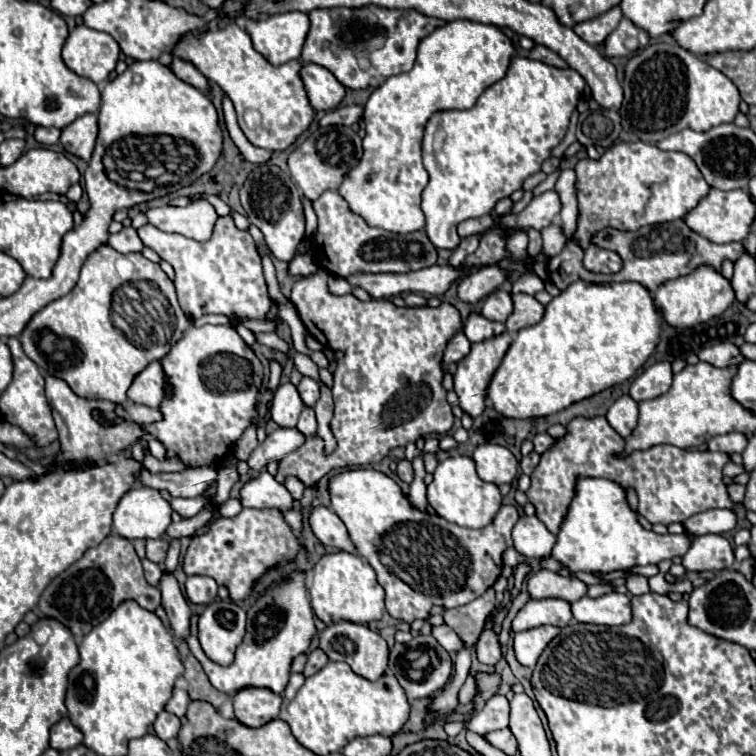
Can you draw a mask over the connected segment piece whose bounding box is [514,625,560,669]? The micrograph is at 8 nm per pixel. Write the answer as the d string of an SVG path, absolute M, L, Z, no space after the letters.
M542 625L542 627L534 627L534 629L526 629L514 635L514 651L516 651L516 659L526 665L532 667L536 665L540 653L546 649L546 645L560 633L558 627L554 625Z

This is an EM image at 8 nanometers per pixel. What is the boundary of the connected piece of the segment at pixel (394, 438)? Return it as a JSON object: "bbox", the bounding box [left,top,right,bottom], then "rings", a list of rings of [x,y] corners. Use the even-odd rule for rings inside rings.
{"bbox":[274,267,464,485],"rings":[[[322,267],[316,273],[298,279],[292,287],[290,299],[306,331],[324,347],[342,353],[334,371],[334,417],[330,421],[338,447],[334,453],[324,455],[320,437],[306,439],[300,449],[288,453],[280,461],[278,473],[274,475],[280,483],[286,475],[296,475],[304,481],[304,485],[314,485],[330,469],[354,469],[378,463],[396,447],[404,447],[426,435],[446,435],[452,429],[454,415],[450,403],[446,401],[446,389],[442,387],[442,355],[446,343],[464,327],[462,317],[454,305],[442,301],[438,307],[396,307],[388,299],[372,299],[364,303],[350,293],[336,297],[326,287],[326,271],[322,271]]]}

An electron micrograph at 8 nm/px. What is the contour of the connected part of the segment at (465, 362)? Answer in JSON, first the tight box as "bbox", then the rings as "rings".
{"bbox":[454,333,512,419],"rings":[[[508,333],[474,343],[470,355],[458,363],[458,371],[454,375],[454,391],[460,397],[462,411],[472,419],[484,411],[486,389],[510,343],[512,337]]]}

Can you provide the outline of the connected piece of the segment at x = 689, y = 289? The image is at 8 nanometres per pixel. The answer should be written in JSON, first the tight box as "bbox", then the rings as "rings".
{"bbox":[654,265,736,327],"rings":[[[700,265],[686,277],[670,279],[662,283],[654,293],[658,309],[662,311],[666,323],[672,327],[694,327],[698,323],[704,323],[706,319],[712,319],[726,311],[734,299],[736,295],[730,281],[712,265]]]}

